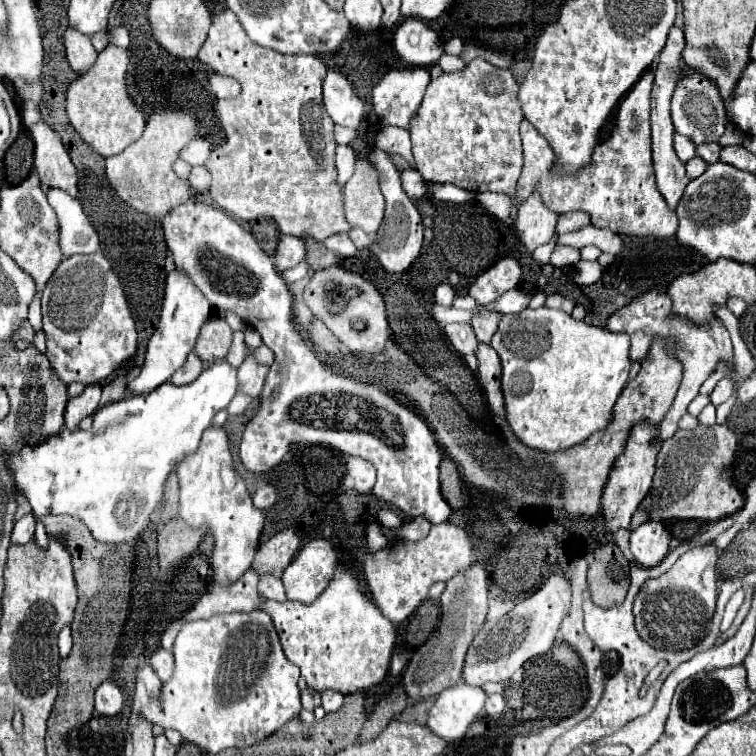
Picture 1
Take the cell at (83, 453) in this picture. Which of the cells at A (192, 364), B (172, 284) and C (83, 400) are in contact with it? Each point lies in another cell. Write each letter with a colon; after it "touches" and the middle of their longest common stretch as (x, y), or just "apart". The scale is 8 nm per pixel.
A: touches (188, 383)
B: touches (151, 390)
C: touches (71, 429)

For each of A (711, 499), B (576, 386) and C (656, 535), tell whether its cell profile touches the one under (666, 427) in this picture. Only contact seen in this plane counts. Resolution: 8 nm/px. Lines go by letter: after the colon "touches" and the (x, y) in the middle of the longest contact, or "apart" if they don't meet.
A: touches (669, 437)
B: touches (629, 339)
C: apart

